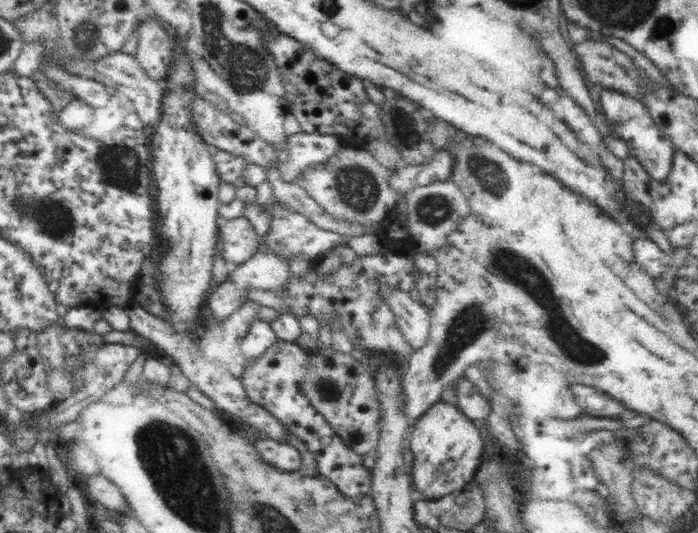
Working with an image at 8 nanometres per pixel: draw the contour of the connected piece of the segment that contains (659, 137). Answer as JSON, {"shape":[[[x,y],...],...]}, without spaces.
{"shape":[[[602,88],[600,104],[610,119],[610,125],[612,125],[613,134],[615,134],[613,152],[636,157],[652,179],[656,179],[658,182],[663,181],[670,172],[676,148],[671,139],[664,136],[660,128],[656,126],[651,114],[640,99],[630,97],[620,91]]]}

